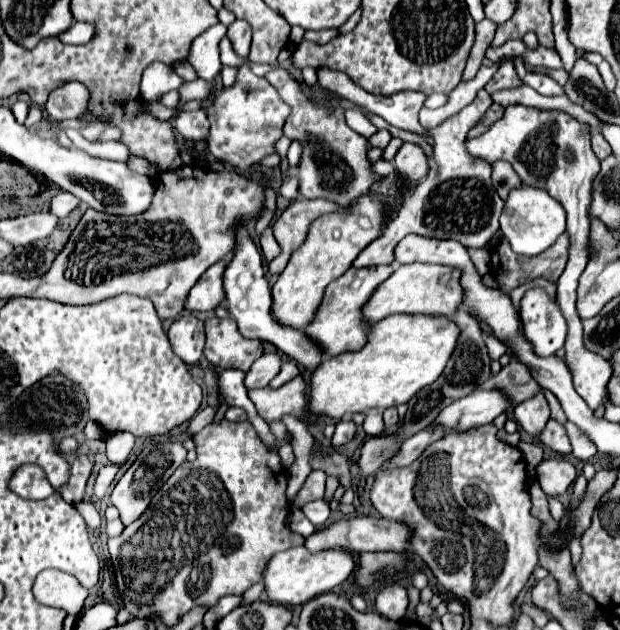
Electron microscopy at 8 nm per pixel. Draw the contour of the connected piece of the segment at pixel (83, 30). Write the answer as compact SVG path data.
M76 22L68 32L64 32L64 36L60 36L60 42L64 44L86 44L94 38L96 34L96 26L88 24L88 22Z

